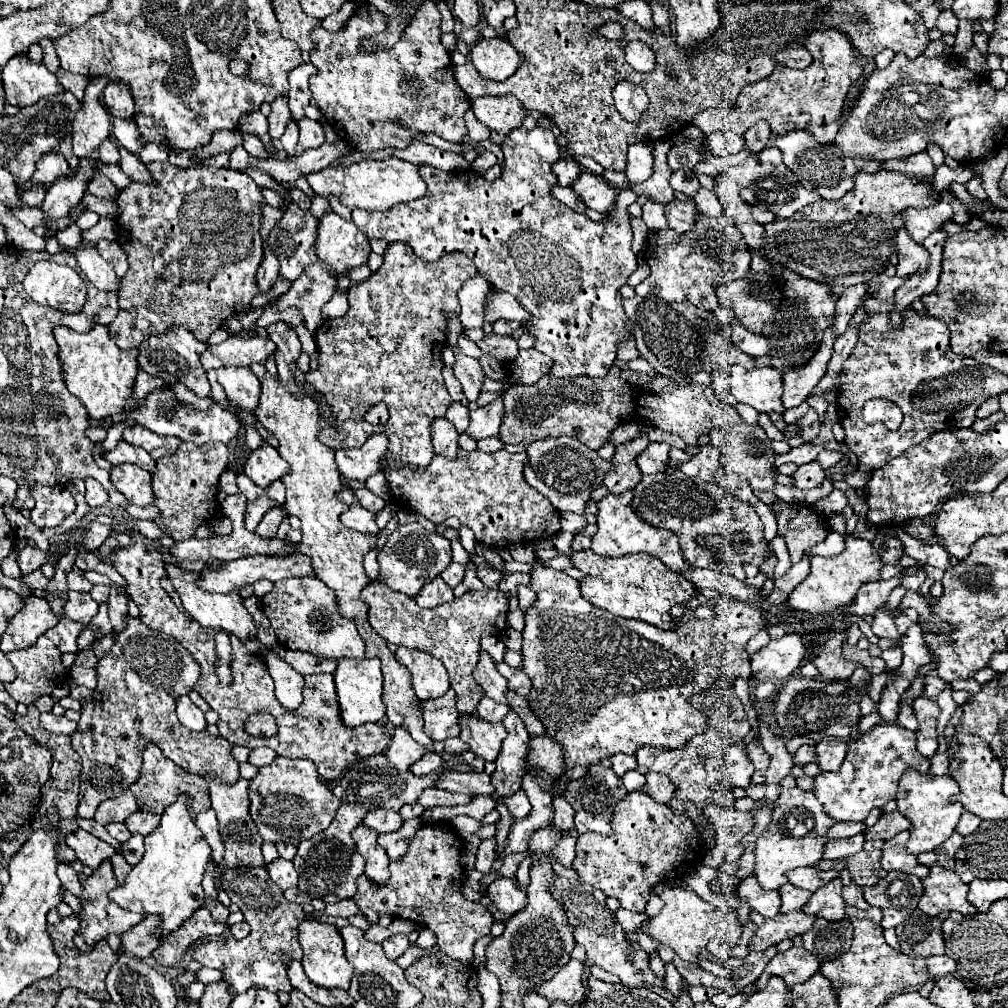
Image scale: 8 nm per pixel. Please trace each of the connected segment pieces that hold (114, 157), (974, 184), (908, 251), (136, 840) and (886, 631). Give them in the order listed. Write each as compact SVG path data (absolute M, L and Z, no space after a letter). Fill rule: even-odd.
M108 138L102 146L100 146L100 160L104 164L114 164L120 160L120 154L118 154L118 146Z
M974 176L968 184L966 184L966 190L976 198L976 200L986 200L986 192L982 188L982 180L978 176Z
M898 230L895 236L896 253L898 256L898 263L896 266L896 273L902 278L912 276L916 272L924 272L928 268L930 262L930 254L922 244L916 244L906 230Z
M134 834L128 842L120 844L120 850L122 850L122 856L126 858L126 862L130 866L136 866L144 856L144 836Z
M880 608L880 610L874 614L872 632L874 632L878 638L888 638L888 640L892 640L892 642L900 642L900 640L902 640L902 634L898 632L898 628L896 628L896 624L894 624L894 616L890 616L884 608Z

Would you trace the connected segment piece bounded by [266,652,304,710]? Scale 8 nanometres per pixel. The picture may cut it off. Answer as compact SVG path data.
M268 652L266 656L266 664L268 672L274 678L274 690L278 702L288 710L298 708L302 704L302 680L304 680L302 674L298 674L290 664L280 660L272 652Z

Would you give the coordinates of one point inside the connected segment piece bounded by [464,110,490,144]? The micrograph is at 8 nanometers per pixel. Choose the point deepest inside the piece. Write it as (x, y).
(477, 131)

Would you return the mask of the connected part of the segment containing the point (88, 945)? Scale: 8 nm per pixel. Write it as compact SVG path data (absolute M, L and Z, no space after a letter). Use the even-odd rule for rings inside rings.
M104 860L98 870L94 870L92 876L80 880L82 884L82 896L80 898L80 904L82 904L82 912L78 914L80 918L80 928L74 936L74 944L82 950L82 952L90 952L94 948L96 942L104 940L108 934L124 934L128 928L136 926L144 916L142 914L132 914L132 912L126 912L122 908L118 908L118 904L114 904L106 894L110 890L114 890L118 886L116 878L114 878L114 872L112 872L112 864L110 860Z

